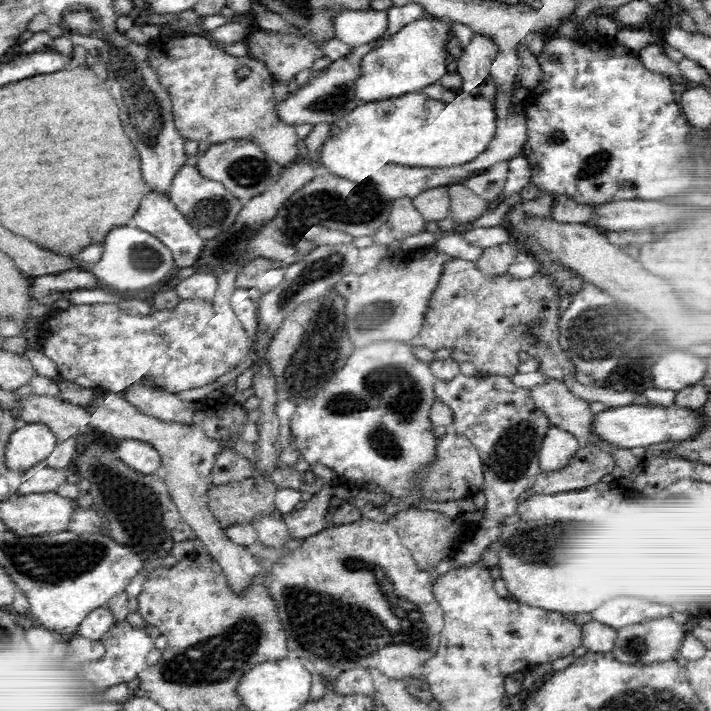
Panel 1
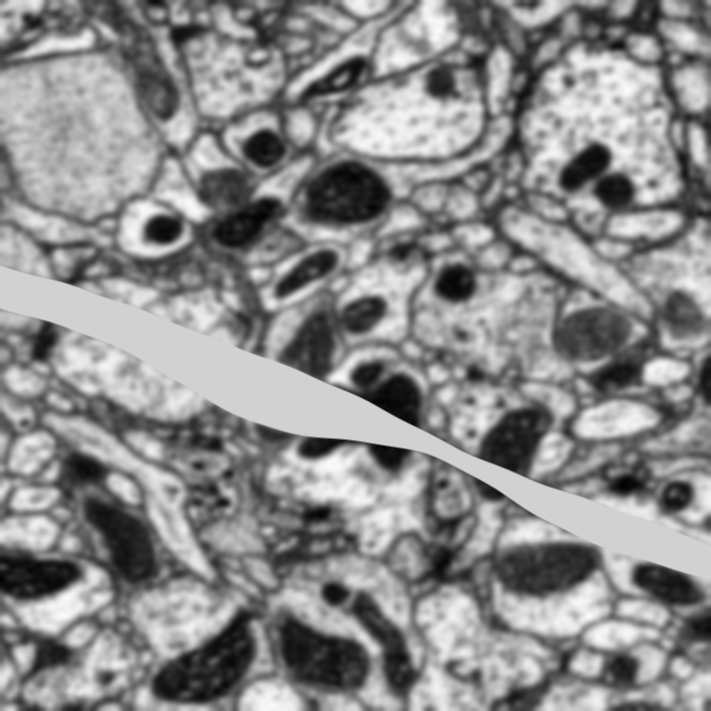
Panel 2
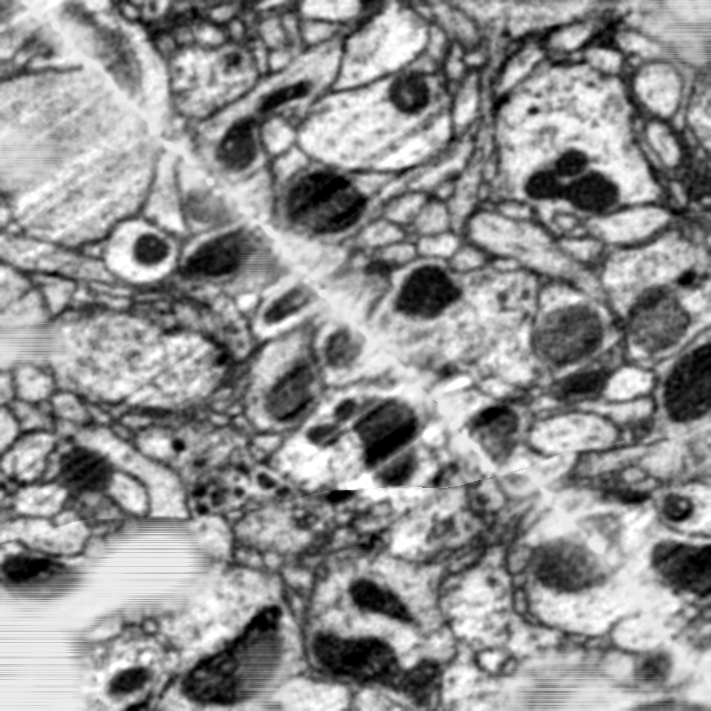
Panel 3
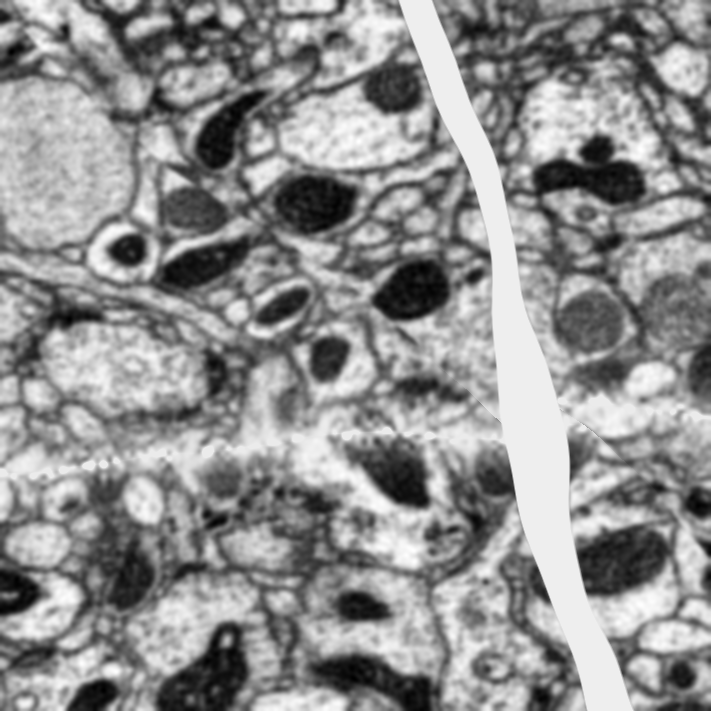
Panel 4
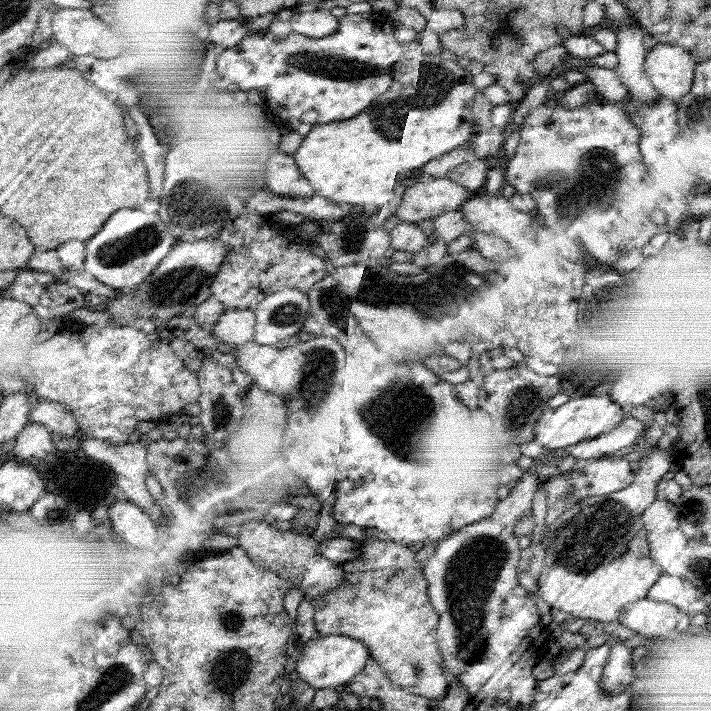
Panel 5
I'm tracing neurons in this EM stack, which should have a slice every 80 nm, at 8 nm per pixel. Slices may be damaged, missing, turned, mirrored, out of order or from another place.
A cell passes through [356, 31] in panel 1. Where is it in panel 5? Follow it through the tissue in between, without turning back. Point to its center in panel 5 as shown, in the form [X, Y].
[313, 24]

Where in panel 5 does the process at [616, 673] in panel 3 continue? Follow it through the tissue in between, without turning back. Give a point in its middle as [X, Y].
[620, 673]

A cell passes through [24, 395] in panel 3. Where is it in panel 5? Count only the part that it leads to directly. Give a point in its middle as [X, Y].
[57, 418]

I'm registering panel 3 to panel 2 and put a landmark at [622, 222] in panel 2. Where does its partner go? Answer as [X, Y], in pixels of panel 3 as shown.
[598, 219]

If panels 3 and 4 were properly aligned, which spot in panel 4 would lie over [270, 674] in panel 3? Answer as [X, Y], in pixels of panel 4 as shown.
[237, 688]

